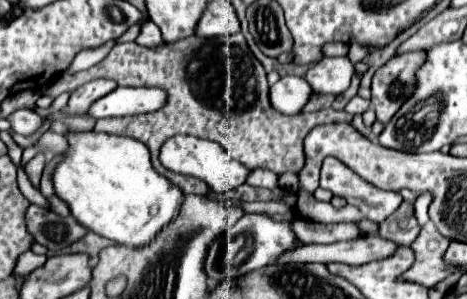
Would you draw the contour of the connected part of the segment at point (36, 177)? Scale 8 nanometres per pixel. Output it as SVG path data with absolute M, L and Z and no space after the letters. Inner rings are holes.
M36 155L36 157L30 159L30 163L26 163L26 167L24 167L24 171L26 171L30 183L32 183L36 189L40 189L40 177L42 177L44 165L46 165L44 155Z

